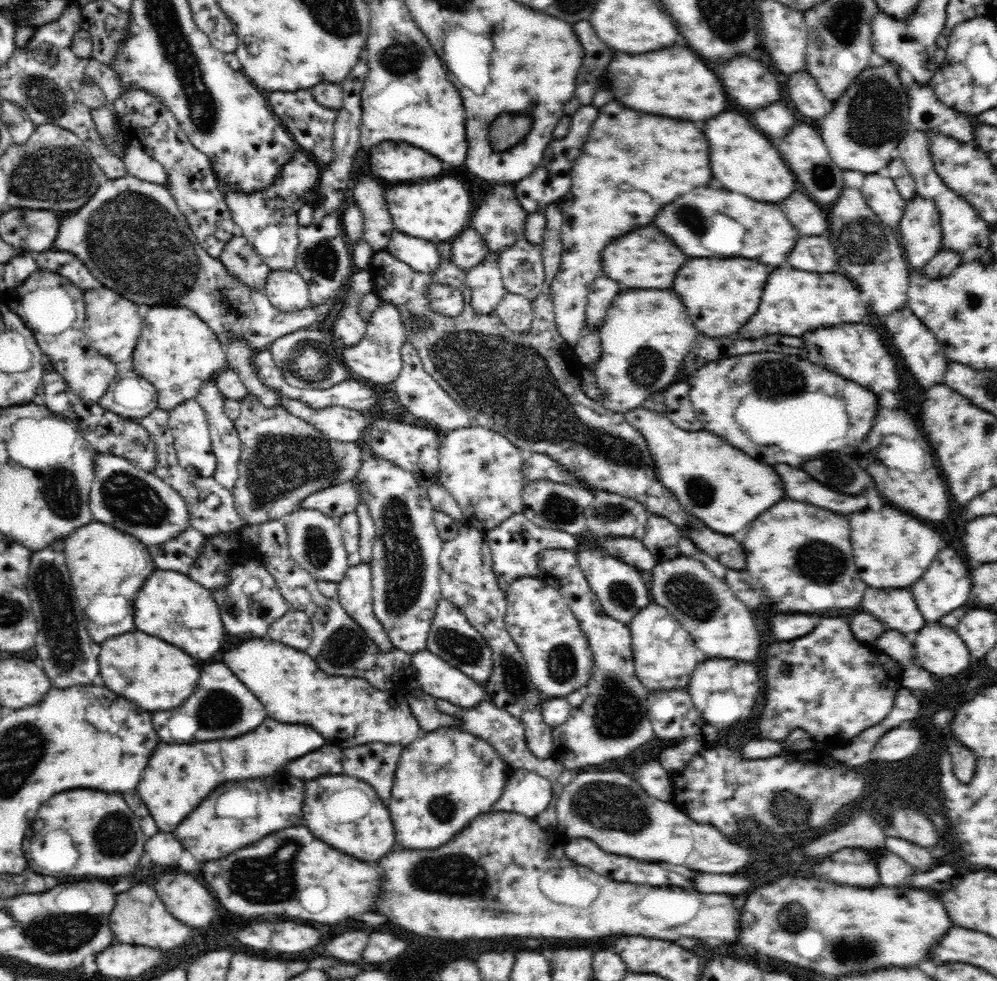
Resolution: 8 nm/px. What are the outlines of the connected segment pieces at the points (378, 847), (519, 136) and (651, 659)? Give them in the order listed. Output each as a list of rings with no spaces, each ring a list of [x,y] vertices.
[[[338,774],[320,775],[314,780],[308,780],[302,812],[304,812],[306,826],[312,830],[312,834],[316,838],[320,838],[322,842],[326,842],[328,846],[342,850],[344,854],[350,854],[350,856],[360,858],[360,860],[378,860],[378,858],[386,856],[394,846],[394,828],[390,822],[388,808],[382,804],[382,800],[376,794],[370,794],[370,798],[366,798],[370,806],[360,820],[350,820],[350,822],[342,820],[340,824],[334,824],[328,818],[328,812],[324,806],[326,806],[326,800],[336,792],[338,792]]]
[[[504,112],[498,115],[489,128],[489,139],[496,152],[515,150],[518,144],[531,133],[535,118],[524,112]]]
[[[651,602],[636,614],[629,624],[629,629],[632,640],[631,652],[633,653],[636,674],[640,682],[644,684],[650,692],[676,690],[688,686],[690,676],[692,676],[692,672],[696,670],[696,666],[698,666],[698,662],[700,662],[700,656],[702,656],[702,662],[706,660],[704,654],[700,654],[700,650],[694,646],[694,640],[690,638],[690,634],[680,626],[680,622],[672,616],[672,613],[654,602]]]

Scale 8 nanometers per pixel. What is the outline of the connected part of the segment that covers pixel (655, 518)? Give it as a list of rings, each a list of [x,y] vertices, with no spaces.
[[[651,514],[641,540],[650,554],[656,557],[656,562],[659,563],[675,558],[675,556],[681,556],[678,547],[680,538],[676,525],[663,516]]]

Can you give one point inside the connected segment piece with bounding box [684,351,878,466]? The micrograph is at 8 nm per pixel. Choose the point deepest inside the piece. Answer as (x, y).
(716, 389)

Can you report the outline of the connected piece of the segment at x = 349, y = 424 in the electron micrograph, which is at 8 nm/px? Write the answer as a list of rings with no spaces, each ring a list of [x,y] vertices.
[[[281,398],[281,405],[294,416],[306,421],[327,438],[340,442],[359,442],[366,428],[364,414],[343,406],[323,409],[306,406],[298,400]]]

